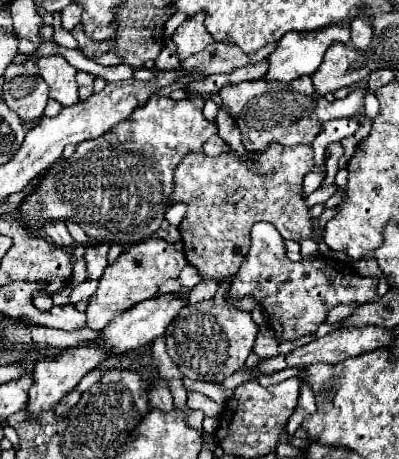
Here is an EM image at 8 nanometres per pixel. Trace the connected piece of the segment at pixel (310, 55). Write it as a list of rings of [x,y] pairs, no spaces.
[[[344,22],[344,26],[328,26],[328,30],[316,30],[316,34],[284,34],[284,38],[280,38],[278,48],[274,54],[268,56],[268,74],[264,76],[266,80],[278,80],[278,82],[292,82],[298,76],[304,74],[314,74],[320,68],[320,62],[324,60],[324,54],[328,50],[328,46],[336,44],[336,42],[350,42],[350,22]]]

